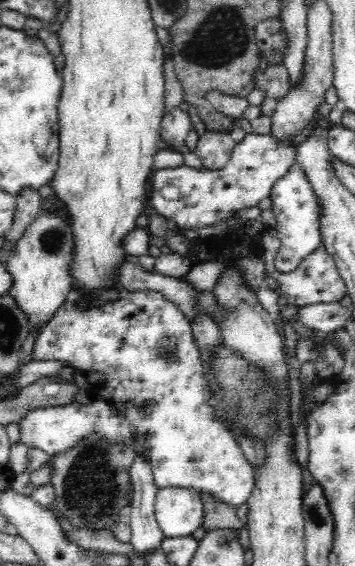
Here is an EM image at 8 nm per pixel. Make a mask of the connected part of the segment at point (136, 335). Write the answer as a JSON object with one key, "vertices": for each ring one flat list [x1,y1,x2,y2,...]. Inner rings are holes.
{"vertices":[[149,289,121,291,117,300,103,304,99,309,91,308,89,312,76,308,73,299,68,298,53,319,38,332,32,357,32,360,66,360,71,368,79,369,85,380,97,376,97,384,86,390,92,397,89,404,53,405,29,410,17,422,19,442,29,449,37,448,47,455,55,455,75,447,83,436,98,432,109,443,131,445,133,449,137,444,148,446,154,481,159,488,189,488,208,492,235,507,246,504,254,489,254,468,210,403,208,380,191,323,181,308,165,299,161,292]]}

